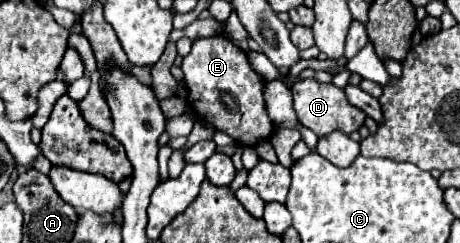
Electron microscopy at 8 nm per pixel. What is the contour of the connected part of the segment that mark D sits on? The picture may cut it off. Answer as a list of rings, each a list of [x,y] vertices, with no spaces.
[[[305,78],[305,80],[297,80],[291,86],[291,92],[293,92],[293,106],[299,122],[311,128],[317,136],[325,136],[333,130],[343,130],[345,134],[351,134],[365,120],[365,112],[349,104],[343,88],[337,88],[335,84],[323,84],[323,82],[317,82],[315,78]]]

